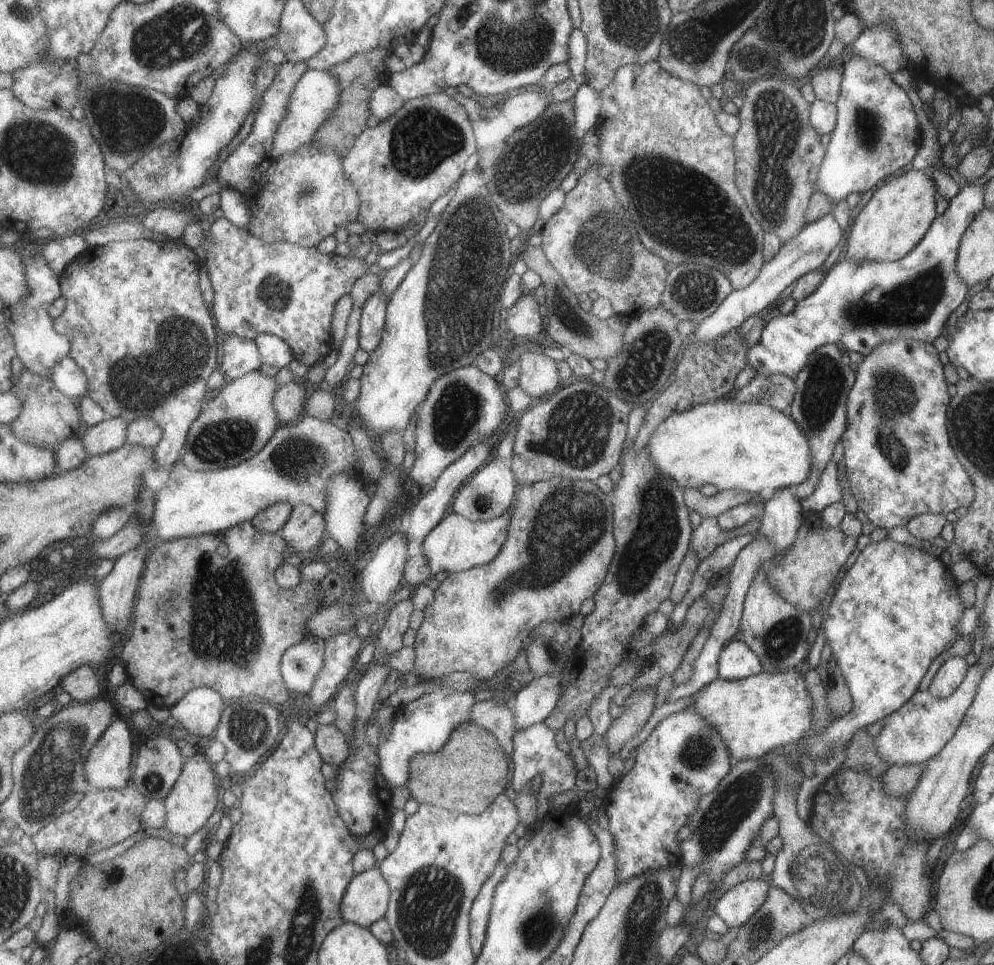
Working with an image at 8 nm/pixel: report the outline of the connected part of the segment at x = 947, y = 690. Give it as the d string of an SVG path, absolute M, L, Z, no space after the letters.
M963 657L947 659L937 669L927 689L928 693L938 699L947 698L959 686L967 669Z

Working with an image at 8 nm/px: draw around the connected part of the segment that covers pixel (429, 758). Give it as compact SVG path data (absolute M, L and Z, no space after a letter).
M473 722L459 725L450 736L450 741L439 752L416 754L411 759L410 765L410 781L407 786L419 804L427 803L450 811L480 815L497 800L500 794L509 792L511 788L513 773L511 756L507 754L495 733Z

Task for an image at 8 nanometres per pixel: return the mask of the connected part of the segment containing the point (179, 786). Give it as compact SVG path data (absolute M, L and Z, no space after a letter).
M195 753L186 762L181 778L165 800L167 809L165 830L184 837L195 834L209 822L213 812L221 809L220 797L219 779L213 771L213 764L206 755Z

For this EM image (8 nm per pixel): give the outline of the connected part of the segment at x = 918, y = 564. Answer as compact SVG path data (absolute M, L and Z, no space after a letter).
M885 538L877 542L870 542L859 552L855 562L845 571L827 610L820 612L817 618L817 625L823 627L824 636L826 638L825 642L828 642L832 657L836 660L836 664L839 665L840 671L843 673L845 682L847 683L853 700L852 707L851 710L846 712L842 717L831 721L822 731L806 736L804 749L811 759L815 760L819 758L819 756L827 754L827 750L829 750L831 754L836 754L838 748L841 748L841 746L849 742L855 730L859 727L864 728L865 726L869 726L869 724L873 724L876 720L882 720L887 715L895 712L904 702L907 702L907 700L913 696L913 693L917 690L917 686L919 686L919 682L921 682L921 678L923 678L923 674L927 672L927 668L929 668L931 661L936 656L939 656L943 650L946 650L945 648L947 648L947 646L950 646L958 638L957 622L959 622L961 613L964 610L963 604L961 603L961 597L959 597L959 591L957 591L958 586L959 584L956 583L952 572L938 556L931 556L929 552L917 546L898 543L892 539Z

